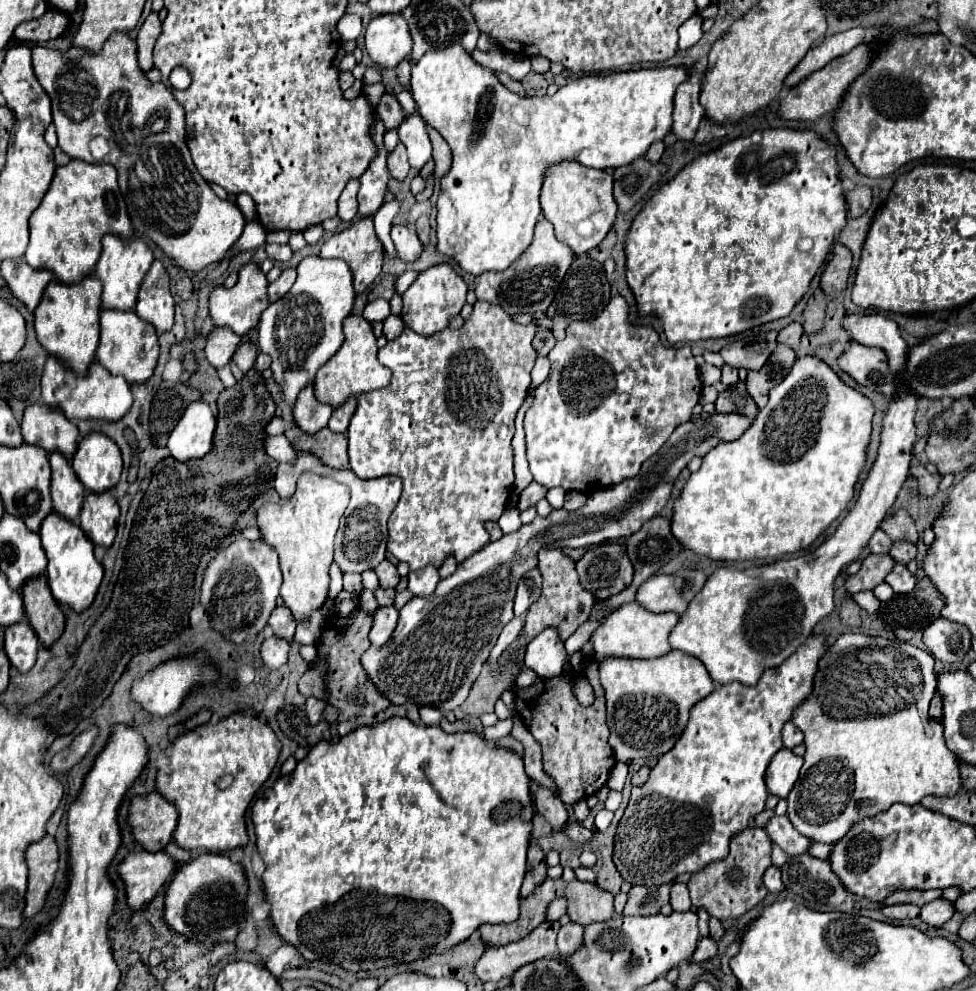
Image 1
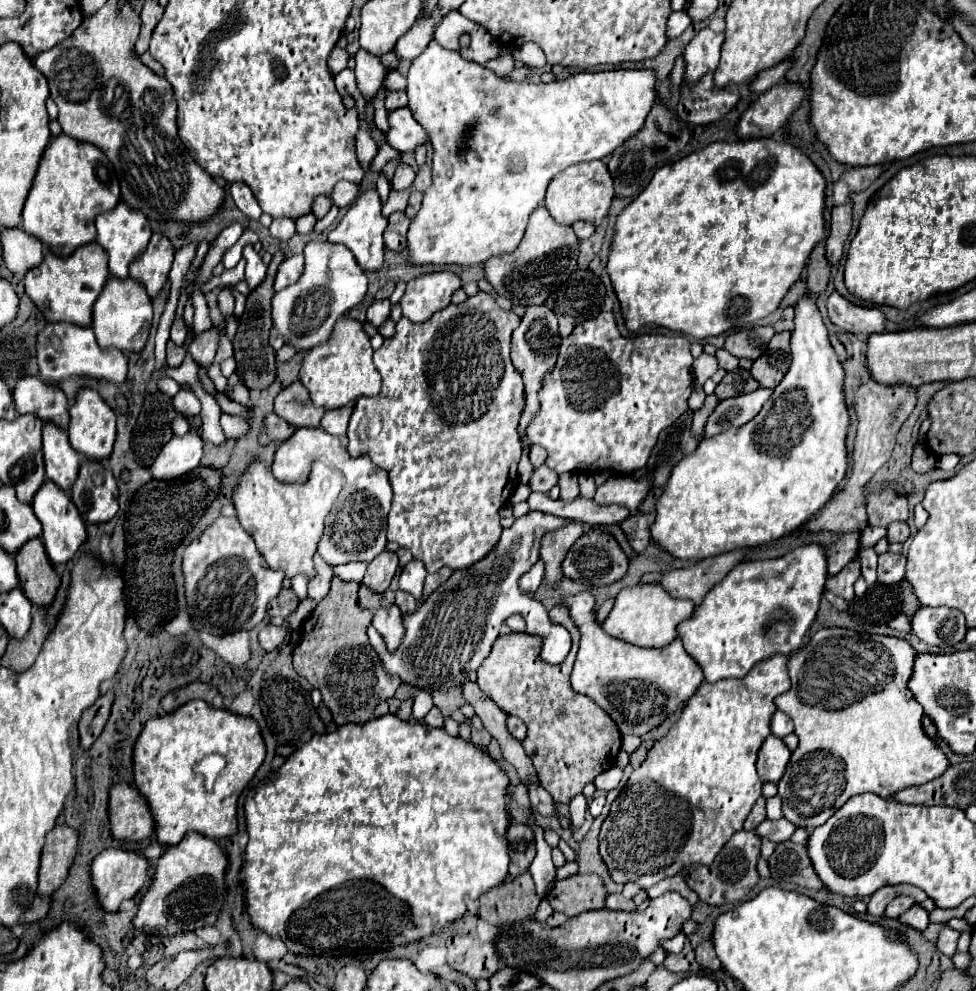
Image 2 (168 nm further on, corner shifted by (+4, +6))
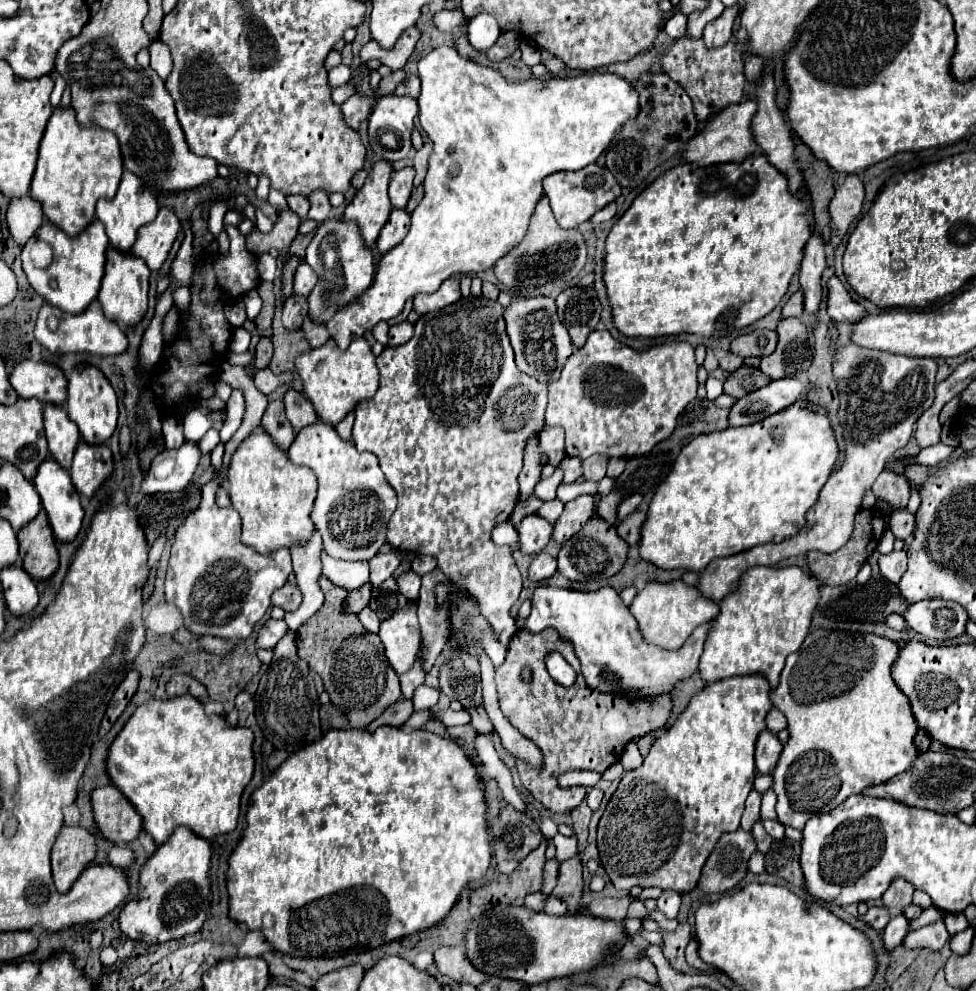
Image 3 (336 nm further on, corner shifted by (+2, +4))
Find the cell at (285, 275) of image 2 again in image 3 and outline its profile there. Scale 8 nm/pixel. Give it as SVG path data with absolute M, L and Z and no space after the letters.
M301 262L301 266L297 268L297 274L295 274L295 294L301 294L301 296L309 296L309 290L313 290L313 286L317 284L317 274L313 272L313 268L307 264L307 262Z

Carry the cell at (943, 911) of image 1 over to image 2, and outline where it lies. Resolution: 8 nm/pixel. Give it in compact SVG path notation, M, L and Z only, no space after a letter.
M915 904L915 906L911 906L907 912L903 912L903 914L899 916L899 920L923 932L923 930L927 928L927 924L929 924L929 912L927 912L925 908L921 908L919 904Z

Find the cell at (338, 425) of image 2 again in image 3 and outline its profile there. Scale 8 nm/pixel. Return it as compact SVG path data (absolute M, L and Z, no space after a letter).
M349 412L349 414L345 416L345 420L341 420L341 422L335 426L335 430L339 432L339 436L341 436L341 438L351 440L351 428L353 428L353 420L355 420L355 414L353 414L353 412Z

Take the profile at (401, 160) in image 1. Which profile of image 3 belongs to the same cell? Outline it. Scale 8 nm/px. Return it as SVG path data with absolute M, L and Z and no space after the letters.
M403 168L403 170L397 170L393 174L391 184L389 184L389 196L391 196L393 208L405 208L407 206L407 200L409 200L411 190L413 190L413 178L415 178L413 168Z

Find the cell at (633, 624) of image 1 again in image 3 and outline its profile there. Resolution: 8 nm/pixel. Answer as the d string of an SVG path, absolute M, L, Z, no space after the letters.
M675 580L667 584L649 582L635 596L631 604L631 612L637 618L639 628L647 642L669 648L669 650L677 650L699 624L711 622L719 614L719 604L705 598L695 586L687 586L683 580Z

